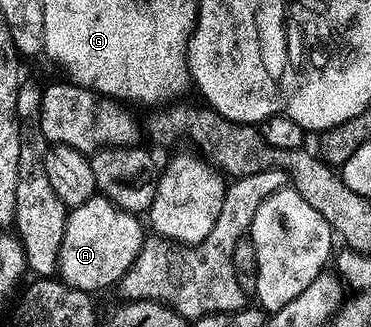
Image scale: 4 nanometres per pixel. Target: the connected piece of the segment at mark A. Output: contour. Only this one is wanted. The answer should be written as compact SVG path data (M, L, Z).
M94 195L82 205L72 206L65 218L63 243L57 260L60 280L90 295L96 294L96 289L105 289L108 285L116 286L122 275L131 267L131 263L135 263L141 245L147 239L147 233L141 230L141 221L142 218L138 214L129 213L118 205L114 205L108 197L100 195Z

